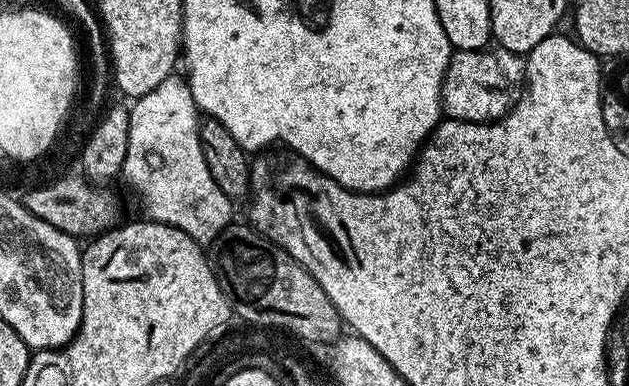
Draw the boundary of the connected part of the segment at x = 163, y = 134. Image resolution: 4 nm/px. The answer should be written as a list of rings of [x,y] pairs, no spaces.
[[[174,73],[130,106],[129,147],[122,180],[141,197],[150,220],[177,226],[204,247],[232,224],[232,198],[214,182],[202,154],[201,115],[186,78]]]

